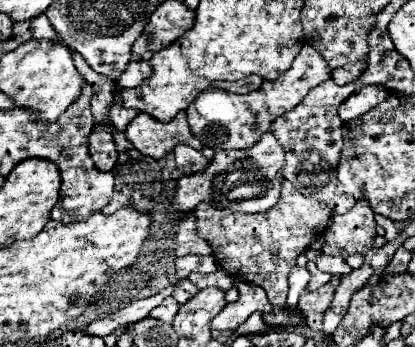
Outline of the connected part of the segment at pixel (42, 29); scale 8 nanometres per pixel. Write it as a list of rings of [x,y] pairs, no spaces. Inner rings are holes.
[[[40,16],[40,18],[34,18],[30,24],[32,24],[32,36],[34,36],[36,40],[44,40],[44,38],[46,38],[46,40],[58,42],[58,36],[56,36],[52,24],[50,24],[50,22],[42,22],[42,16]]]

